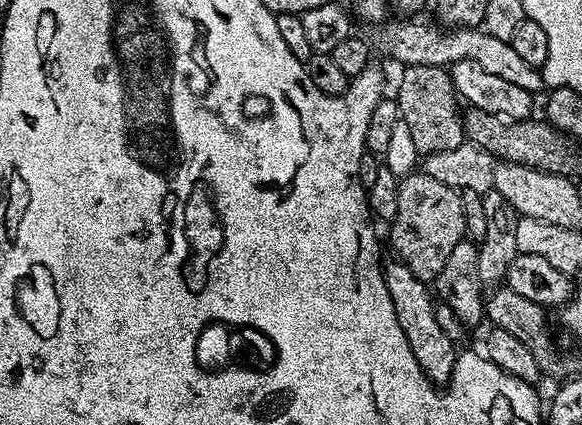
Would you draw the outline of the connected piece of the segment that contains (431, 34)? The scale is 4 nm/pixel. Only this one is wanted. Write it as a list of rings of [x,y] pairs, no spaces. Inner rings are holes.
[[[433,22],[432,24],[392,23],[381,28],[382,35],[386,38],[386,51],[392,58],[399,59],[406,67],[432,65],[433,67],[449,68],[451,63],[471,59],[484,65],[488,73],[496,73],[496,77],[504,77],[504,81],[512,81],[512,85],[520,85],[520,89],[528,89],[531,93],[543,90],[541,70],[528,65],[528,61],[523,61],[516,54],[516,49],[512,49],[508,40],[492,37],[487,31],[477,27],[443,29]]]

